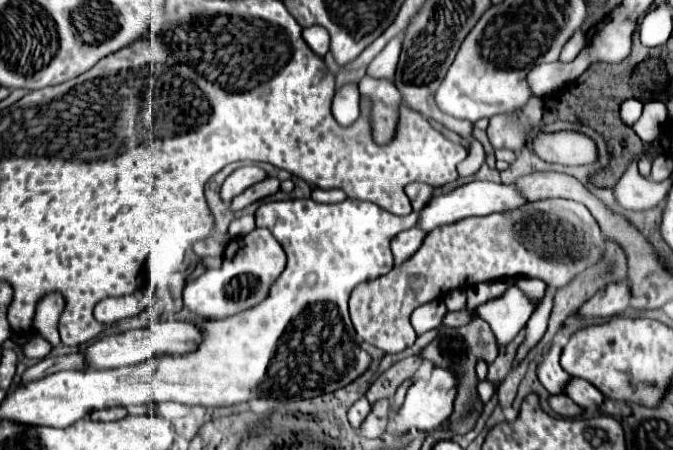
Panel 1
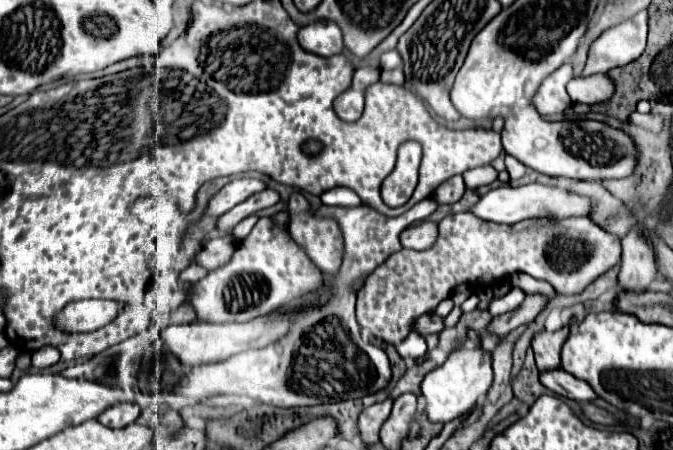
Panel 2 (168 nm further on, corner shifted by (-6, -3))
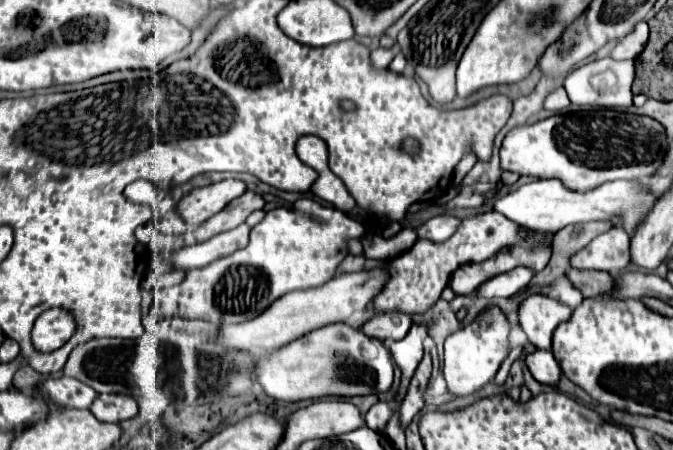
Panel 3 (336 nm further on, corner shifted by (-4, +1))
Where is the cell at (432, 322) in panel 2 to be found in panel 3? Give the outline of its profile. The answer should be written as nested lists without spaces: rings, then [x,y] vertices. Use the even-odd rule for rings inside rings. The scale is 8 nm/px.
[[[386,312],[386,314],[376,314],[372,320],[368,320],[362,326],[362,332],[370,338],[378,340],[400,340],[406,336],[406,332],[412,326],[412,316],[402,314],[402,312]]]

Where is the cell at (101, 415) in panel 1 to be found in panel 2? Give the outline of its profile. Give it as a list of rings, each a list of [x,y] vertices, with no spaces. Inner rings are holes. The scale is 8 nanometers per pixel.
[[[120,402],[120,404],[114,404],[114,406],[106,408],[98,416],[98,422],[102,422],[108,428],[124,428],[124,426],[136,422],[138,416],[140,416],[140,408],[136,404]]]

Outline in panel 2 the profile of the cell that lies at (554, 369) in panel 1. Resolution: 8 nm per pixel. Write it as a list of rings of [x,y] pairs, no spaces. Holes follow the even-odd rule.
[[[568,326],[556,330],[556,332],[540,330],[538,334],[534,334],[532,350],[534,350],[540,372],[560,368],[560,350],[562,350],[566,336],[568,336]]]

